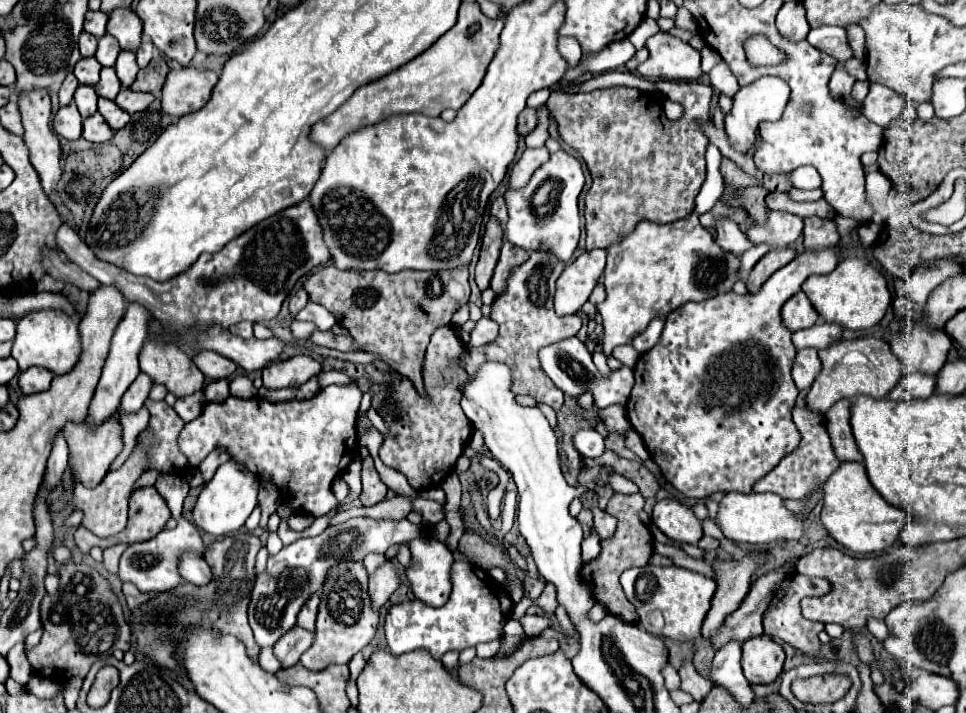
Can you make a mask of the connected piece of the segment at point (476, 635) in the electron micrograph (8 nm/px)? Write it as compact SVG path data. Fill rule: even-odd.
M457 560L453 564L451 578L453 592L447 604L443 604L441 608L427 606L417 598L391 606L385 618L385 636L387 648L393 656L425 648L427 652L431 652L433 658L439 660L449 650L461 652L469 646L477 646L479 642L491 642L503 636L505 614L509 620L513 608L513 602L505 588L497 584L483 568L463 560Z

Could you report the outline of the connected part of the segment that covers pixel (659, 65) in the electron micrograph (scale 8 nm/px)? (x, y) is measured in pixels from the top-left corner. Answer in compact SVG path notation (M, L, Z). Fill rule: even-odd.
M657 32L647 40L649 58L639 64L637 72L649 80L697 80L701 72L701 56L681 38L669 32Z

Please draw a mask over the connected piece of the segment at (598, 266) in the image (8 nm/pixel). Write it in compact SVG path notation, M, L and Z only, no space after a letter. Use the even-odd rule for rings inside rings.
M605 250L583 252L577 260L567 264L557 280L555 312L559 316L575 314L591 296L605 268Z

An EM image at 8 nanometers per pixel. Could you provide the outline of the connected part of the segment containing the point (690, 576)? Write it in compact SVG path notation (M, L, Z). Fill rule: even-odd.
M653 566L629 568L621 574L621 586L627 594L627 600L637 608L639 624L655 634L673 640L695 640L701 634L701 622L711 606L711 596L715 592L715 580L705 574L691 572L679 566ZM653 616L659 616L659 622L651 622Z

